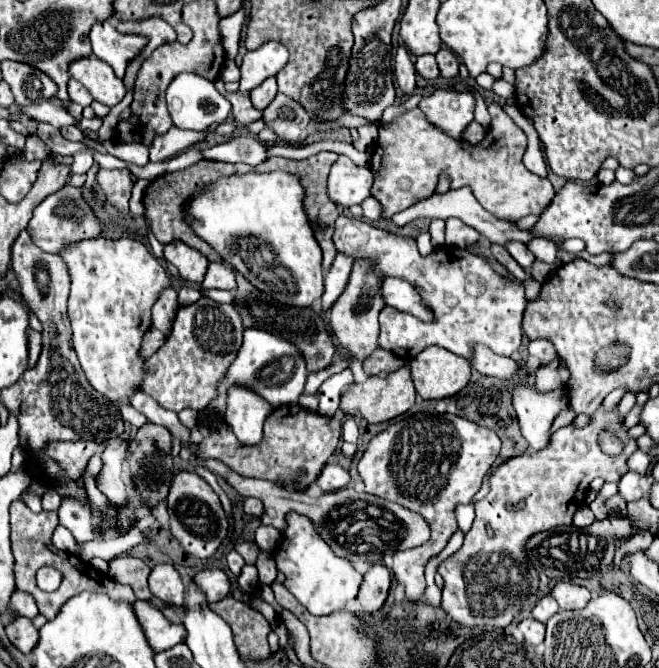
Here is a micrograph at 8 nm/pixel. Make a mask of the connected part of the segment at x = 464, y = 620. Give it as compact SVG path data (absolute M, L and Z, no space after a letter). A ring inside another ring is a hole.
M600 406L584 428L568 424L554 432L550 446L544 450L534 454L526 452L502 462L490 478L490 492L474 504L476 518L464 536L462 548L438 568L444 578L442 608L458 624L470 628L506 628L520 612L522 604L538 592L538 572L524 552L528 538L544 530L554 530L556 526L570 526L574 512L586 500L588 484L596 476L604 476L604 482L618 482L628 472L626 462L636 450L636 438L624 428L624 416L620 416L618 408L606 412ZM602 428L614 428L618 438L626 444L620 456L606 456L600 450L598 434ZM486 526L492 526L492 538L488 538Z

